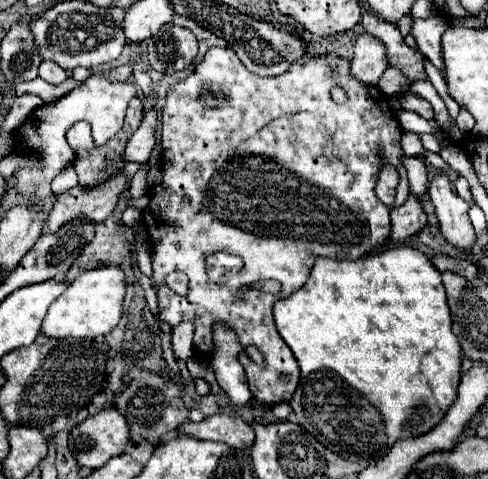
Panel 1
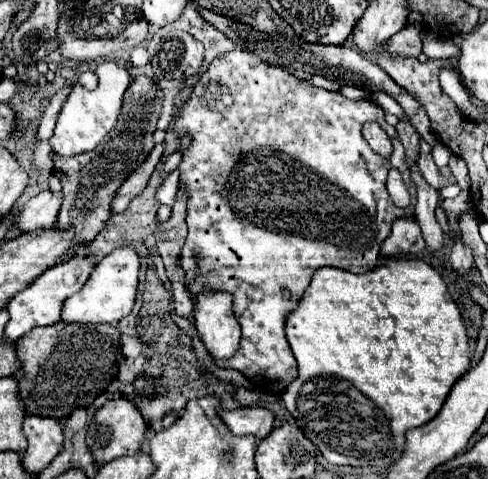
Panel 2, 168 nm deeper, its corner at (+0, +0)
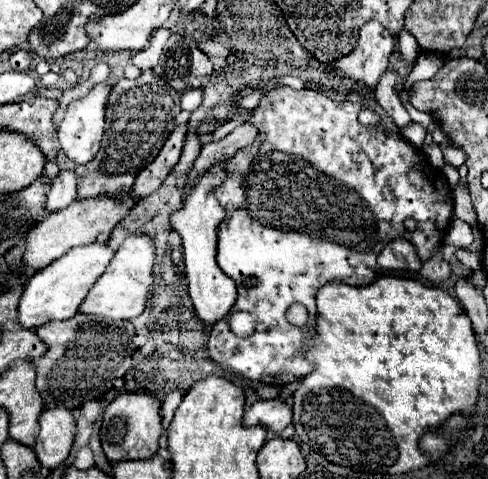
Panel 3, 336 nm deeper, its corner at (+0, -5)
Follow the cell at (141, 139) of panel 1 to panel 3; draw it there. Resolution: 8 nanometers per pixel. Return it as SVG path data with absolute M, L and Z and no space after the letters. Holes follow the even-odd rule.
M186 88L186 92L180 98L182 110L188 110L188 112L198 108L200 102L202 102L202 90L196 90L196 88Z

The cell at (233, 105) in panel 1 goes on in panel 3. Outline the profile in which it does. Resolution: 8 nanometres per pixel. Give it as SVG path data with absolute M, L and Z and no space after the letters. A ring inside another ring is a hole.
M288 86L264 90L260 104L254 110L236 108L242 98L244 92L240 90L230 100L218 104L204 124L222 126L230 120L234 110L234 114L248 114L246 122L258 130L252 146L242 148L234 154L234 158L222 164L224 182L214 190L216 200L226 208L226 218L218 226L216 260L222 272L228 274L238 286L234 312L254 314L256 330L248 338L238 338L230 332L227 318L224 318L210 332L208 354L218 366L228 368L242 378L286 386L312 372L312 364L300 356L300 346L308 338L310 328L314 328L316 290L330 280L340 280L352 286L374 282L378 270L376 256L390 240L398 236L408 238L418 248L422 262L428 260L428 256L432 256L432 252L444 242L452 216L452 190L442 172L428 162L426 154L414 150L398 136L398 128L372 98L362 104L336 104L316 90L294 90ZM364 108L370 108L380 116L378 126L362 126L358 122L358 112ZM384 130L392 130L394 136L386 136ZM406 218L416 220L416 230L410 232L404 228ZM294 302L306 306L310 316L308 324L302 328L292 326L286 320L286 310ZM230 344L234 344L234 354L230 354Z

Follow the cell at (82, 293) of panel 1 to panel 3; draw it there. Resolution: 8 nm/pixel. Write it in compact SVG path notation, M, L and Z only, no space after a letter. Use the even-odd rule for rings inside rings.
M132 234L114 254L106 272L98 278L94 288L88 292L80 304L80 314L104 316L110 320L130 320L142 314L148 300L148 290L152 286L152 266L154 266L154 240L150 236Z

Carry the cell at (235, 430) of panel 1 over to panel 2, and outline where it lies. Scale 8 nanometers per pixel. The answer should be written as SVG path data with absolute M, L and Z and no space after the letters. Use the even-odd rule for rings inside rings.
M240 407L234 411L224 411L220 415L224 423L230 427L234 435L250 435L254 433L258 439L264 439L272 427L276 415L266 407Z

